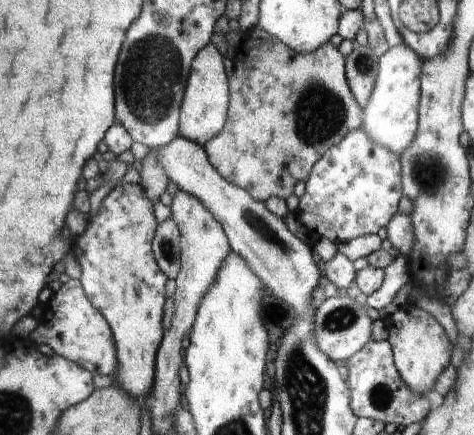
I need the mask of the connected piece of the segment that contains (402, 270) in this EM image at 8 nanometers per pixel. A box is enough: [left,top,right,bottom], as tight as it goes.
[367,255,411,310]

